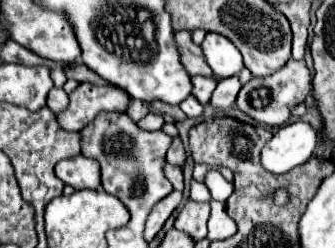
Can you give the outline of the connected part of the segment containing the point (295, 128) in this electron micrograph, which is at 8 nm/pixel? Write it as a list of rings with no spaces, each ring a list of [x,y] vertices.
[[[305,121],[281,127],[261,151],[261,163],[271,173],[287,173],[289,169],[309,161],[317,147],[317,131]]]

